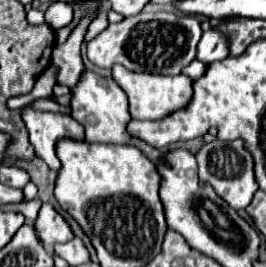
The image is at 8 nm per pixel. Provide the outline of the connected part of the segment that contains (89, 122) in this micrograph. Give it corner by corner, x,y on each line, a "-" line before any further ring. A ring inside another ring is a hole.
85,69
79,83
75,87
71,87
69,109
71,109
71,117
77,119
85,127
85,139
89,143
131,143
131,145
139,147
153,163
157,163
163,157
163,151
153,149
147,143
143,143
127,133
127,123
131,119
129,111
127,111
127,95
115,83
115,79
101,77
97,73
91,73
89,69

